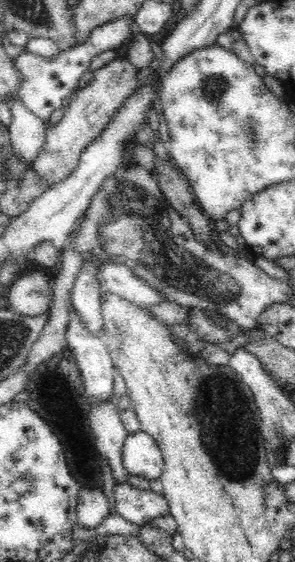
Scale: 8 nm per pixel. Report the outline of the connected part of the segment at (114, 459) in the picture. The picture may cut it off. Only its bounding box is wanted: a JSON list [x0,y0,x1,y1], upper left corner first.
[90,398,129,482]

